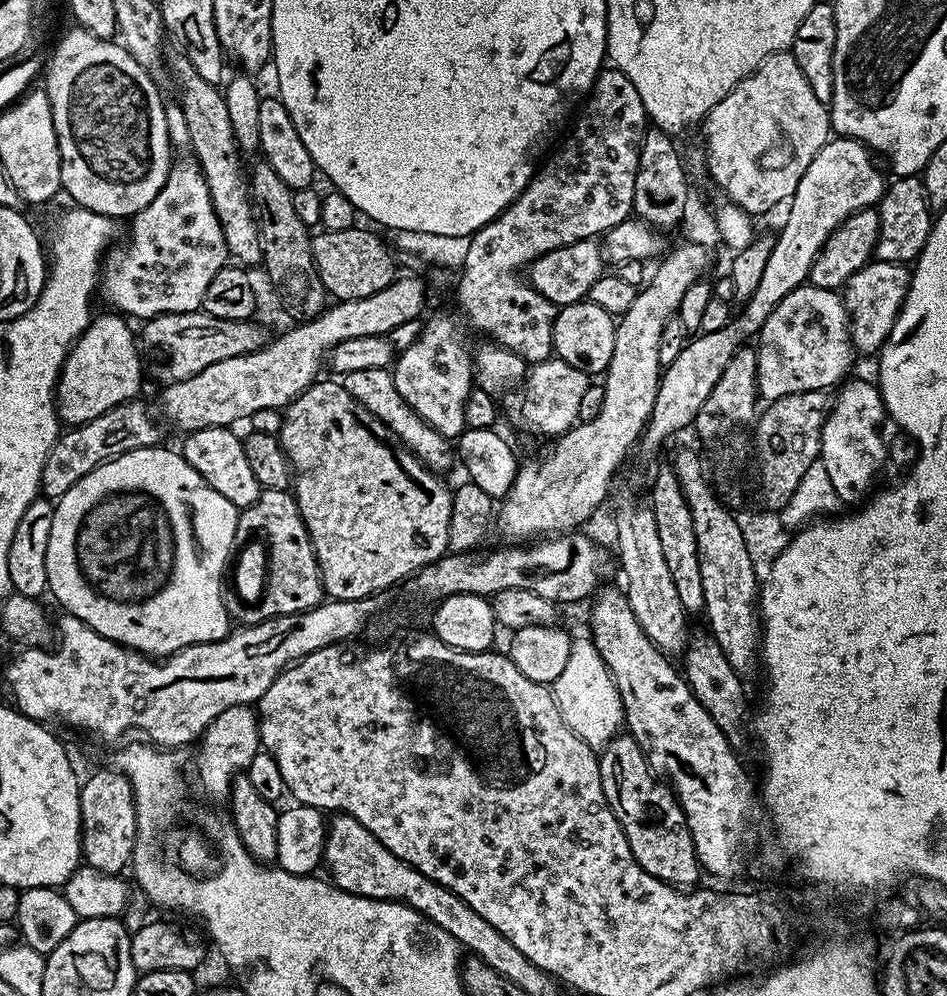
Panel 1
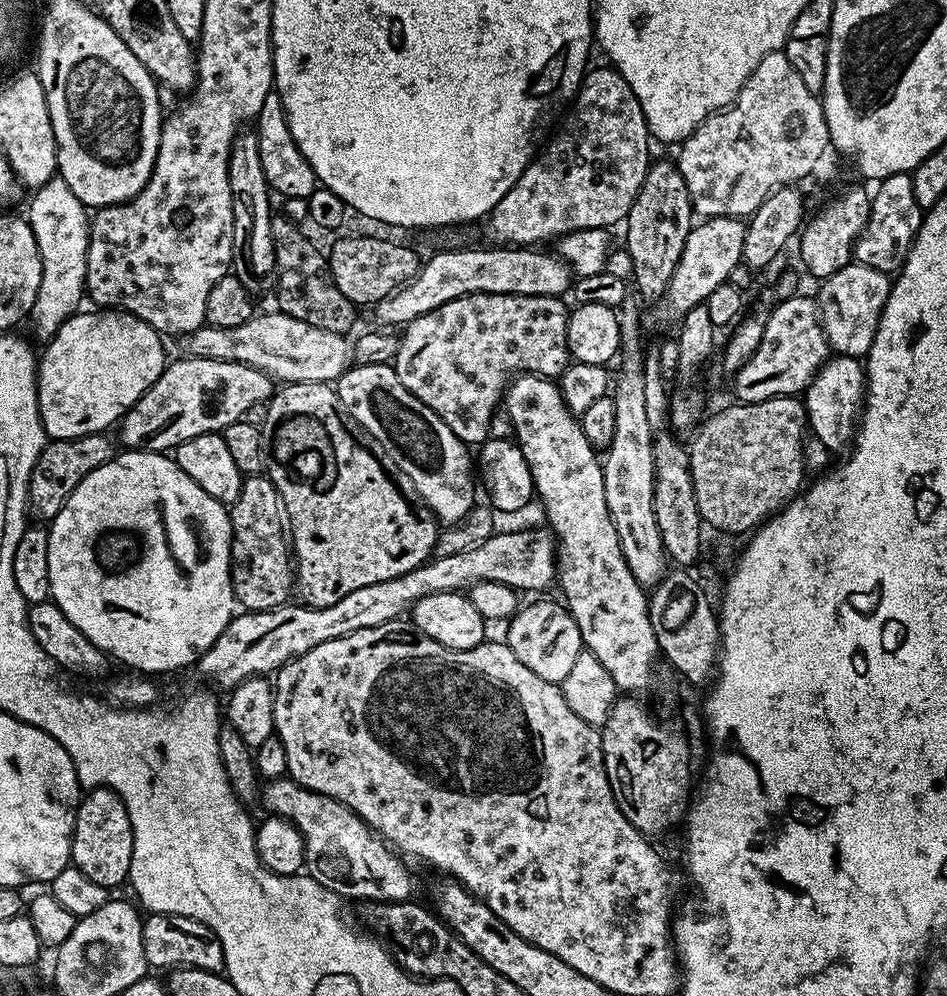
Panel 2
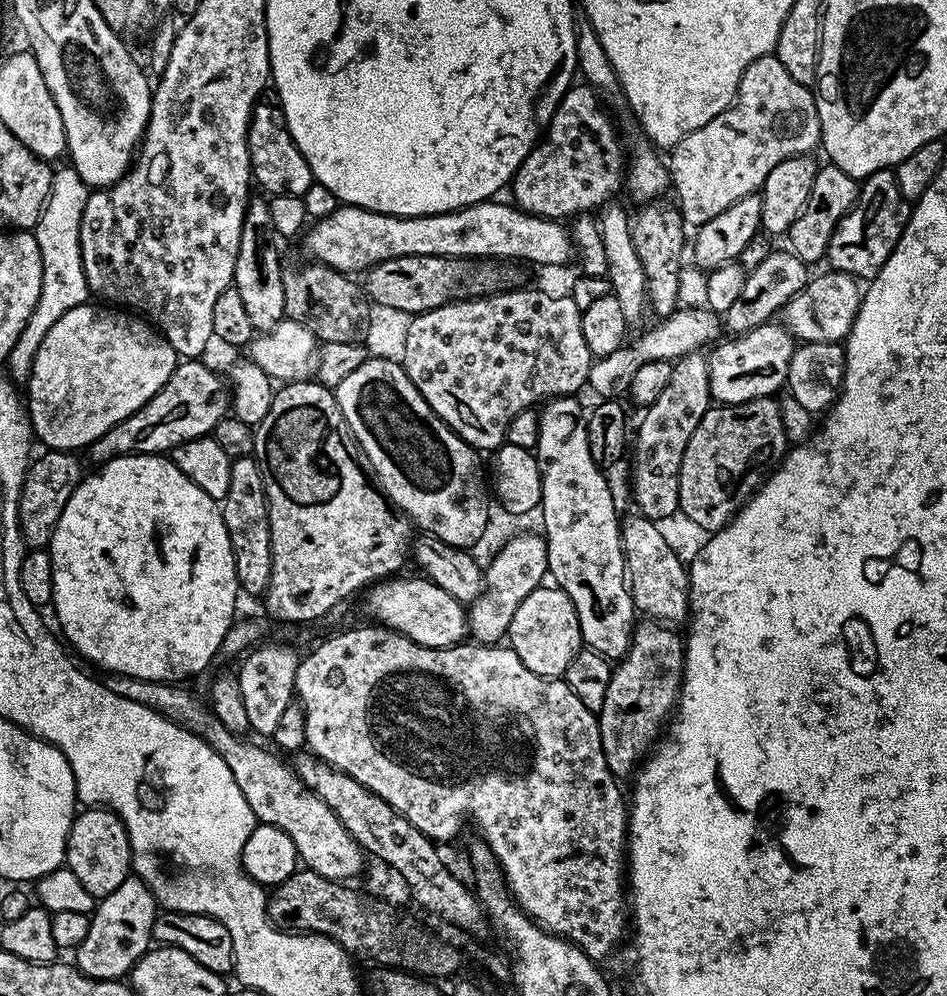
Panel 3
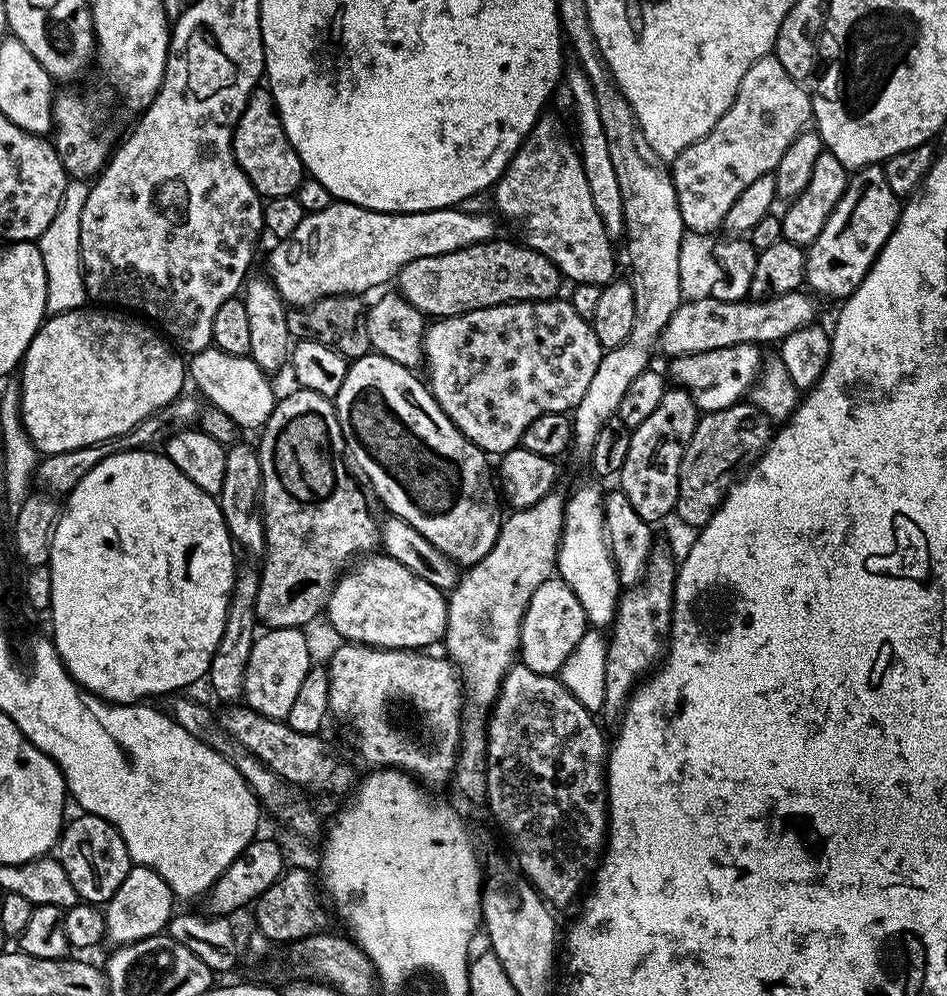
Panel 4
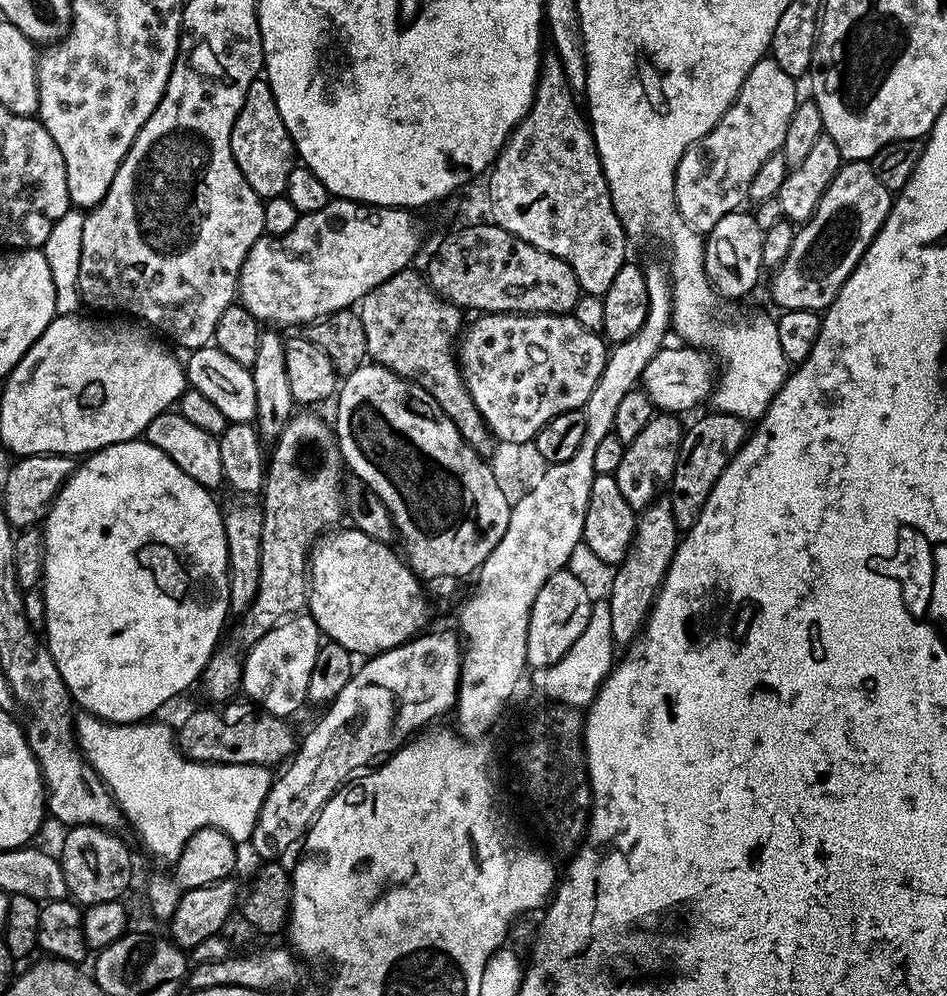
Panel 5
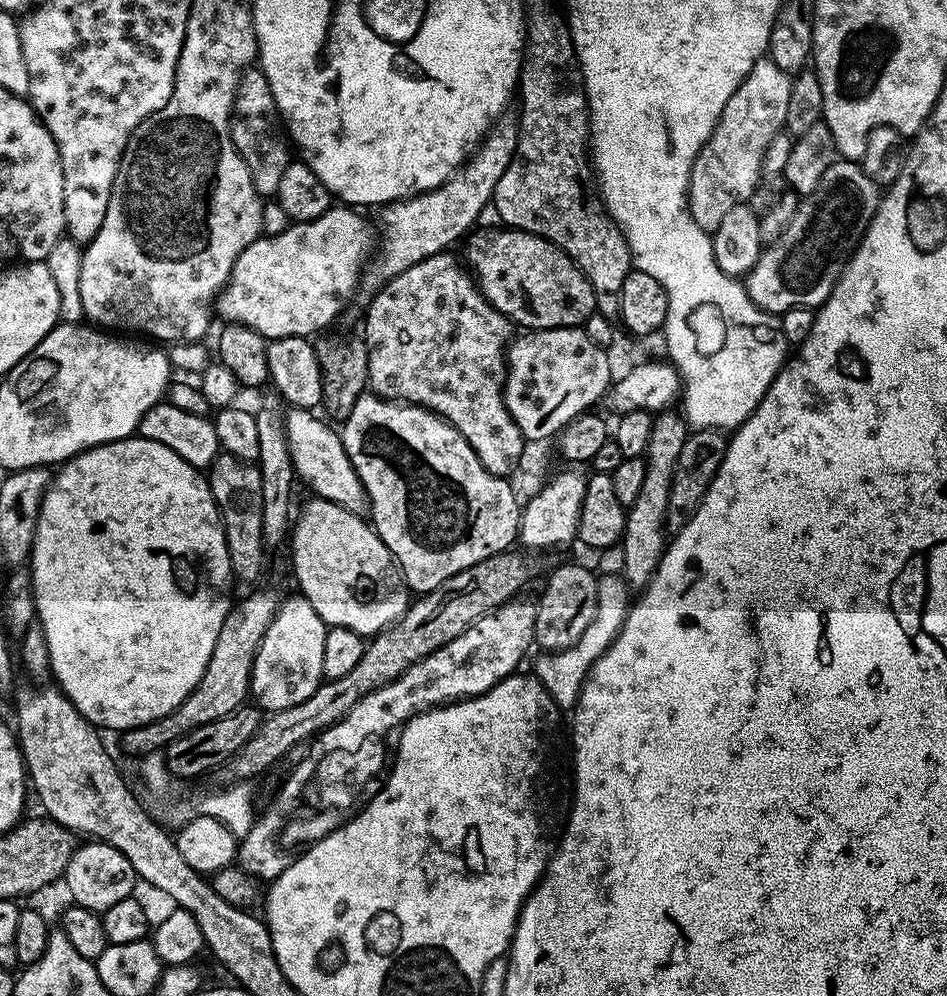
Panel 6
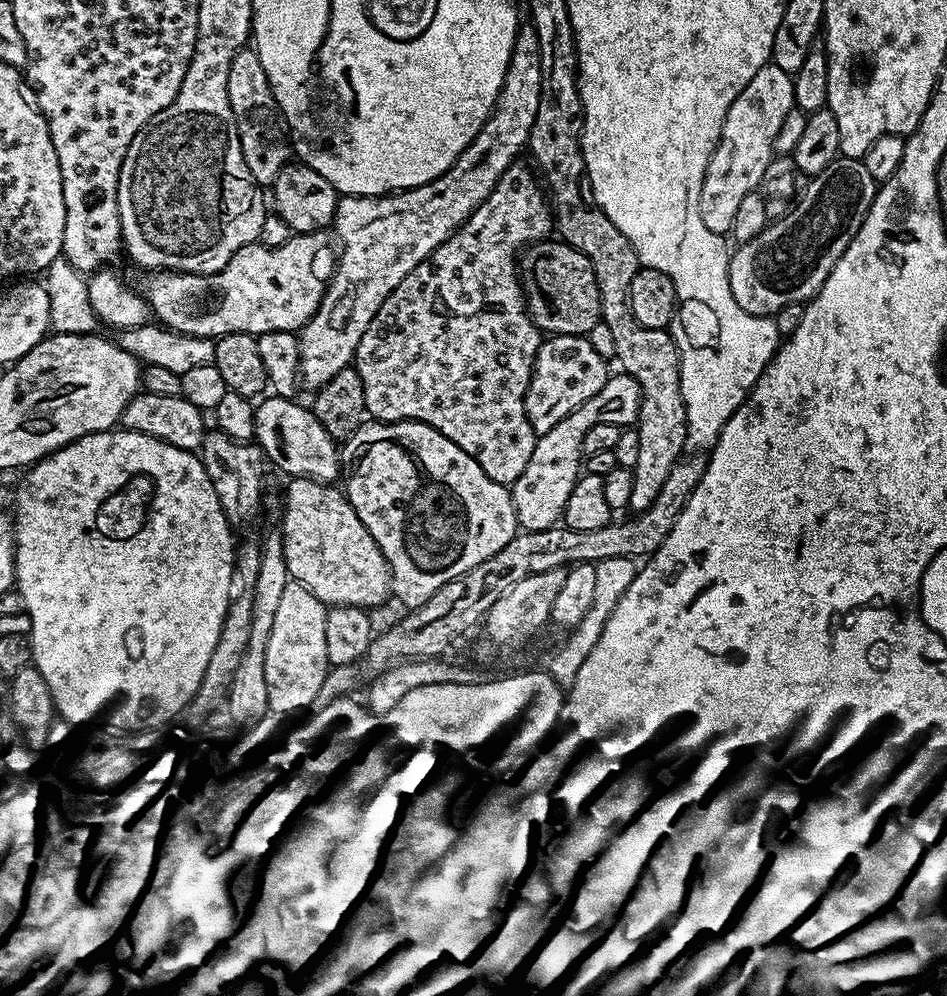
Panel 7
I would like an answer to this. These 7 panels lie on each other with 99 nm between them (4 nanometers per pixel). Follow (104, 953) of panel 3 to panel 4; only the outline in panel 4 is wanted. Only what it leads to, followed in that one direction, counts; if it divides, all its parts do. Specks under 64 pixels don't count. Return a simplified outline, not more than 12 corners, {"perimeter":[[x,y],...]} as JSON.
{"perimeter":[[133,865],[104,906],[113,945],[159,935],[176,897]]}

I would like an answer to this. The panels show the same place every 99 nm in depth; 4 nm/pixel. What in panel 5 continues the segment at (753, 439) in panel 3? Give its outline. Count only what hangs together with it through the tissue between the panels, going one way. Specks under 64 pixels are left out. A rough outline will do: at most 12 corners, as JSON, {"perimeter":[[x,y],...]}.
{"perimeter":[[715,410],[687,425],[670,499],[692,528],[750,432]]}

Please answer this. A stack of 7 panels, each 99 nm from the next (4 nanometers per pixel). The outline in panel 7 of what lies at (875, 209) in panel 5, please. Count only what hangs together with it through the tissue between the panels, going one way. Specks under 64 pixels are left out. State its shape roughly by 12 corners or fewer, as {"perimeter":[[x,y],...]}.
{"perimeter":[[835,159],[728,262],[734,302],[811,300],[878,187]]}

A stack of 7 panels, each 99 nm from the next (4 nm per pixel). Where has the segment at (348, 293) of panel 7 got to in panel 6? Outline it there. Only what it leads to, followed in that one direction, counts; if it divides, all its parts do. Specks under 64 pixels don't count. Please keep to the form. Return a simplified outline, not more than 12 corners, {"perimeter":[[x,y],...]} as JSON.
{"perimeter":[[493,124],[447,182],[379,209],[371,298],[451,249],[492,204],[519,137]]}

